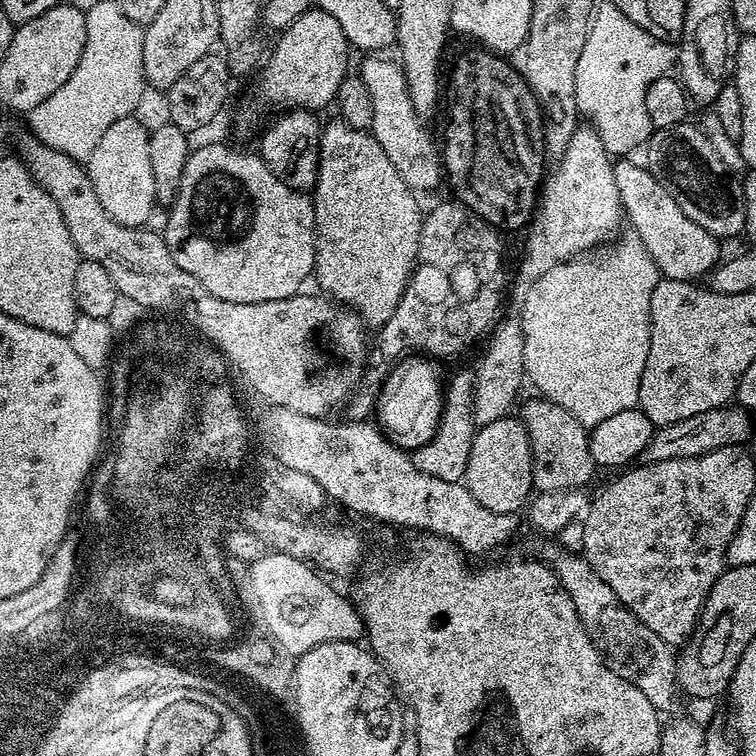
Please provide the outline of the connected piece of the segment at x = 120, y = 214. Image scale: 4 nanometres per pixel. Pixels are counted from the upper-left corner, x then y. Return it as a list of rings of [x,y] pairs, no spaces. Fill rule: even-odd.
[[[135,115],[118,118],[118,122],[102,134],[98,146],[94,146],[94,154],[86,161],[88,177],[98,198],[102,198],[102,206],[106,206],[106,214],[127,228],[145,227],[152,211],[158,207],[154,166],[150,166],[150,128],[136,119]]]

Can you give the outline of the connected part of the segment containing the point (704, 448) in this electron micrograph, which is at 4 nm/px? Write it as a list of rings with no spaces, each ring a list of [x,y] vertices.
[[[725,406],[694,414],[694,418],[682,418],[682,422],[667,424],[653,431],[646,450],[642,450],[640,460],[645,464],[670,462],[678,458],[698,458],[714,450],[722,450],[735,444],[744,446],[752,436],[753,417],[739,406]]]

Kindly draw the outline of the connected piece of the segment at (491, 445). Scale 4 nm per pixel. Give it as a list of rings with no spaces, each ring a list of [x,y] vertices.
[[[506,415],[498,421],[489,424],[481,424],[477,427],[476,437],[472,440],[470,448],[470,458],[466,462],[466,474],[463,483],[474,494],[486,510],[494,510],[498,514],[516,514],[519,508],[529,503],[533,495],[532,487],[532,447],[528,441],[528,430],[519,419]]]

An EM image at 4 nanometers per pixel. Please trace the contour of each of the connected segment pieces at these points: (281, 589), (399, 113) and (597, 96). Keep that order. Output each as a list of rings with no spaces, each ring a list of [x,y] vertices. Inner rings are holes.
[[[271,550],[265,551],[264,555],[251,561],[255,572],[252,572],[252,580],[255,581],[255,589],[259,597],[263,597],[264,616],[272,631],[283,641],[284,647],[299,658],[314,646],[326,642],[338,642],[339,640],[359,641],[364,636],[364,619],[360,616],[359,609],[347,595],[344,596],[329,582],[309,561],[290,558],[290,554],[282,554]]]
[[[384,54],[365,55],[358,69],[360,80],[366,82],[366,90],[370,90],[370,98],[374,101],[372,136],[390,162],[404,164],[404,160],[408,160],[408,164],[416,164],[416,172],[412,172],[408,180],[416,180],[416,184],[438,184],[442,176],[442,156],[437,141],[435,144],[431,134],[420,125],[421,117],[410,102],[403,67],[395,59],[387,60],[386,57]]]
[[[608,2],[595,9],[592,17],[592,25],[586,34],[586,46],[582,46],[582,58],[578,58],[578,70],[576,71],[576,107],[580,109],[581,113],[588,116],[587,123],[595,127],[596,132],[602,138],[602,146],[606,146],[608,155],[613,158],[624,158],[632,152],[635,148],[643,149],[648,143],[654,131],[652,123],[650,122],[650,114],[646,114],[646,90],[650,90],[650,82],[654,82],[658,78],[669,75],[670,67],[674,64],[674,48],[667,40],[659,40],[654,38],[654,34],[646,34],[646,30],[642,30],[642,26],[634,26],[634,22],[630,22],[630,18],[626,18],[626,14],[622,14],[622,10],[616,8],[615,3]]]

